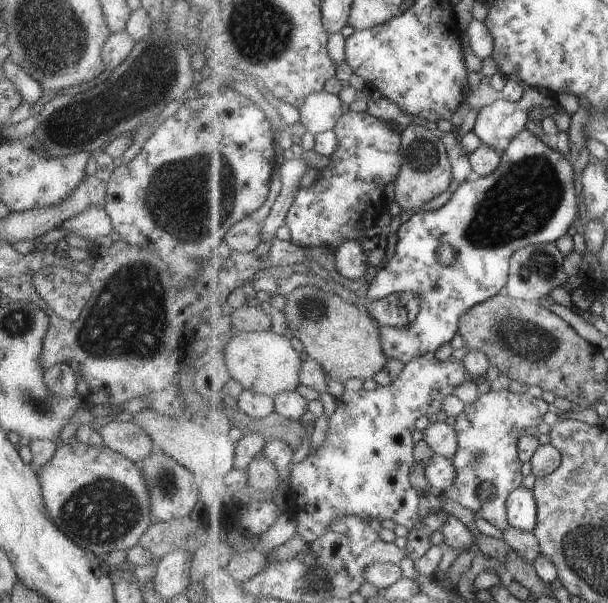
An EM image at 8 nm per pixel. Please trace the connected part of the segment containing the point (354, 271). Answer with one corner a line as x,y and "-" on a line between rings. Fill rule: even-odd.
353,239
343,243
335,252
336,270
349,280
359,280
367,274
370,260
361,240

